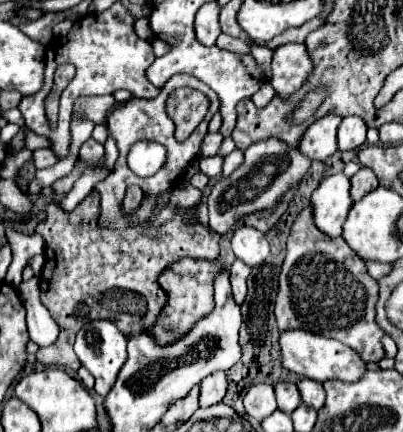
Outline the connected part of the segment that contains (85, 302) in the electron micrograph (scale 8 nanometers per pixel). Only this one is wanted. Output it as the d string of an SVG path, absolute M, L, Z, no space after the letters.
M92 191L72 212L62 212L56 204L48 204L46 218L36 226L36 232L46 242L46 262L40 276L40 290L42 304L50 310L60 326L60 336L52 346L36 352L38 362L64 366L76 372L80 368L80 360L76 358L72 346L78 330L86 320L112 320L126 336L142 332L156 322L156 316L166 302L166 294L156 282L160 270L186 256L206 260L218 258L220 236L202 224L186 226L182 222L184 212L176 214L174 220L160 228L150 226L169 199L170 192L167 192L166 202L158 199L152 216L146 222L134 220L130 228L120 232L106 228L100 230L100 196L97 192Z

